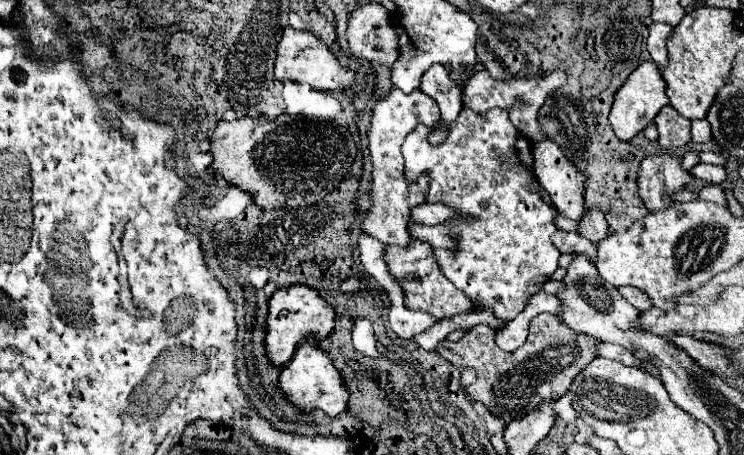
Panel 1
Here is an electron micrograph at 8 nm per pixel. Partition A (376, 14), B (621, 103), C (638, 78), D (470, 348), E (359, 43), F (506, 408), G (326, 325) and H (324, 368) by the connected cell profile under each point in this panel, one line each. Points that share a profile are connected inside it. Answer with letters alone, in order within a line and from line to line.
A E
B C
D F
G
H

